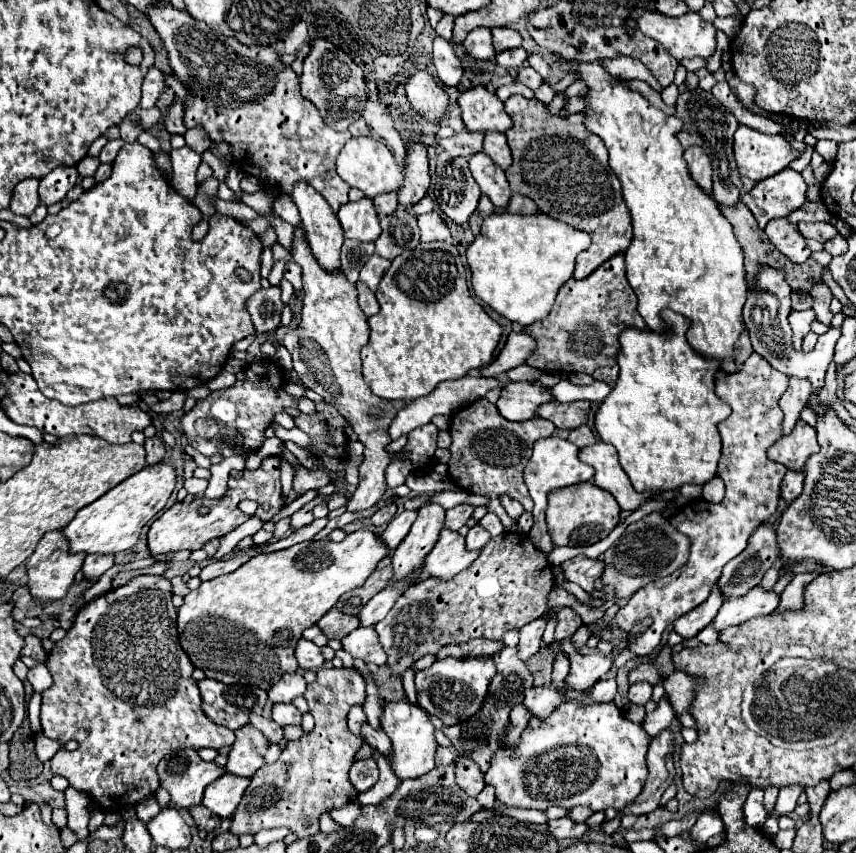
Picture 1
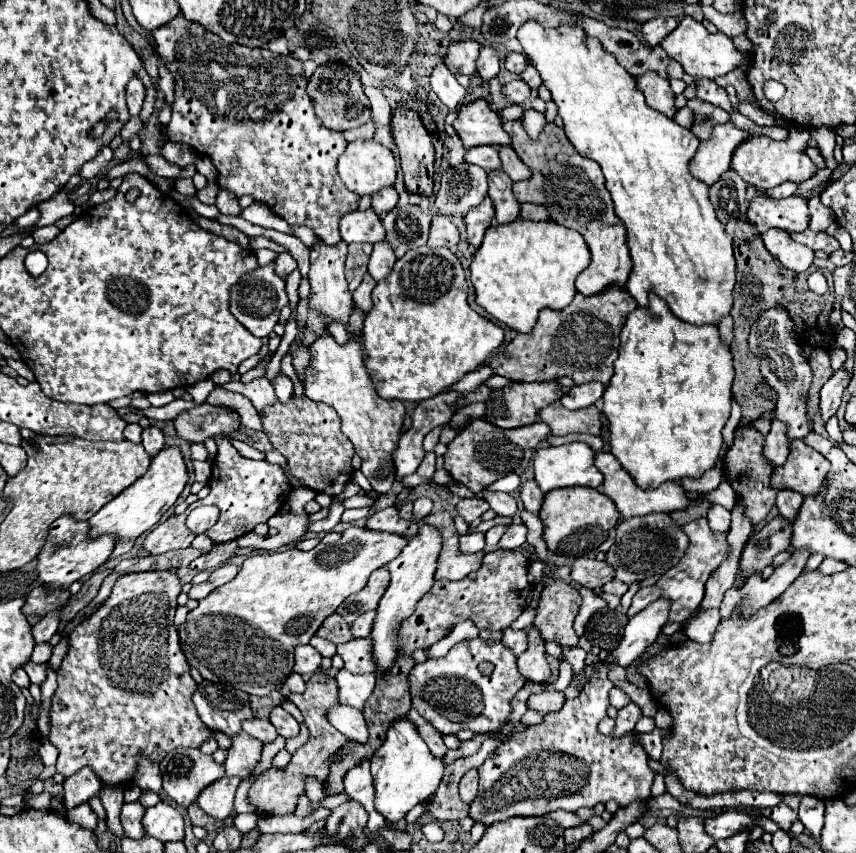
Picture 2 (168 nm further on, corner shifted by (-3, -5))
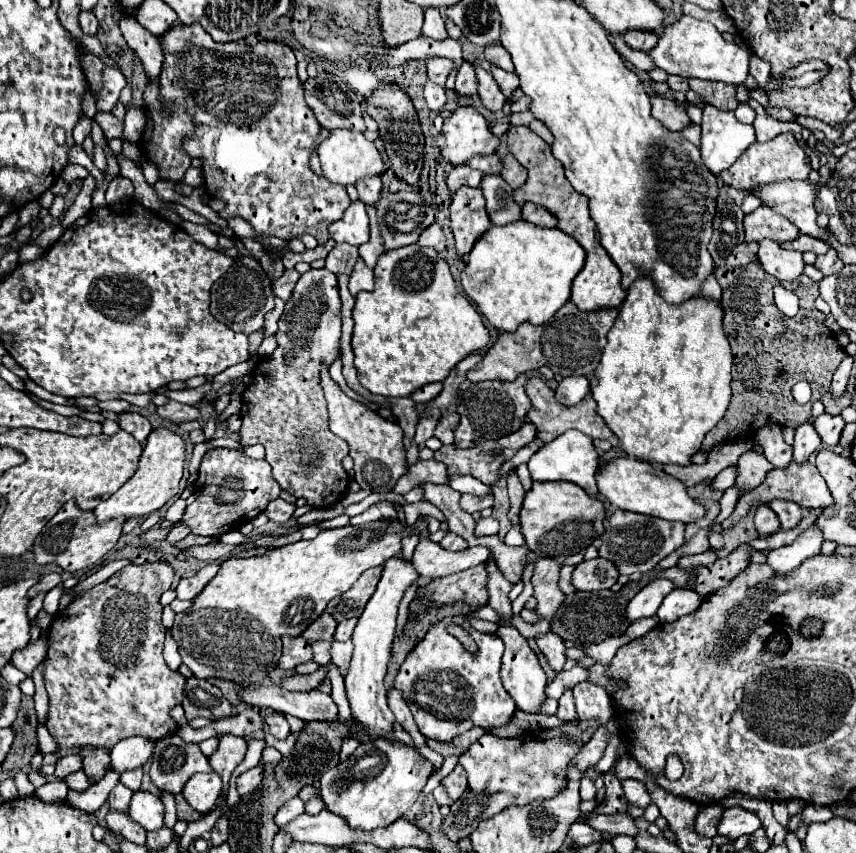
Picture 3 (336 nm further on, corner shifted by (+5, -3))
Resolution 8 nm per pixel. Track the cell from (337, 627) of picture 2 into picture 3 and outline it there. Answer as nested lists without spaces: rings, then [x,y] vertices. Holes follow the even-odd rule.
[[[324,612],[318,620],[314,620],[306,630],[304,630],[304,638],[308,642],[314,642],[314,640],[326,640],[326,642],[332,642],[334,640],[334,630],[336,630],[336,620]]]

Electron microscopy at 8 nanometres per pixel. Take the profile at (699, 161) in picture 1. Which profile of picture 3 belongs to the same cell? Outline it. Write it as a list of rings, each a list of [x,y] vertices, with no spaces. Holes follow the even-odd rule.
[[[704,106],[702,112],[700,152],[704,166],[718,178],[722,170],[732,166],[732,162],[756,142],[754,126],[742,124],[734,112],[712,110],[712,106]]]

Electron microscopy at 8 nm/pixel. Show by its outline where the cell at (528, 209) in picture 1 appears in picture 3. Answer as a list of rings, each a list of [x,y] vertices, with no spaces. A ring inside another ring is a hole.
[[[528,202],[522,206],[522,218],[526,222],[532,222],[536,226],[544,226],[544,228],[554,228],[556,226],[556,218],[552,218],[552,214],[548,214],[546,208],[534,204],[534,202]]]

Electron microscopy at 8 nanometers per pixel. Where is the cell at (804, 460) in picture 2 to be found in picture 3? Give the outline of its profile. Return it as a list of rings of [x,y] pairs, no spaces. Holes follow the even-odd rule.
[[[794,462],[790,464],[790,466],[786,466],[784,470],[780,470],[780,468],[774,468],[774,470],[770,470],[768,474],[766,474],[766,480],[756,488],[756,490],[752,490],[752,492],[748,492],[748,494],[744,494],[744,498],[740,498],[738,500],[738,504],[736,504],[736,510],[730,514],[730,518],[728,520],[724,520],[724,528],[730,528],[730,526],[734,526],[748,510],[750,510],[750,506],[752,504],[768,504],[770,500],[776,500],[776,498],[782,498],[782,500],[792,500],[792,502],[796,502],[800,508],[804,508],[804,510],[812,510],[812,508],[822,508],[822,506],[830,506],[834,500],[832,500],[832,496],[830,496],[830,490],[828,490],[828,484],[826,484],[826,480],[822,478],[822,474],[816,470],[816,466],[814,464],[810,464],[810,462],[804,462],[804,466],[794,466]]]

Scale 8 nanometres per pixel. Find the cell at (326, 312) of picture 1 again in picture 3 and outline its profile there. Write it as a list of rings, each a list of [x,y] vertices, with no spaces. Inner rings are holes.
[[[328,366],[320,368],[320,376],[320,386],[324,390],[330,412],[330,430],[332,434],[344,438],[350,446],[350,456],[354,460],[354,480],[360,484],[362,490],[392,492],[396,480],[406,472],[402,428],[396,422],[388,422],[386,418],[382,418],[366,404],[346,396],[340,384],[332,380]]]

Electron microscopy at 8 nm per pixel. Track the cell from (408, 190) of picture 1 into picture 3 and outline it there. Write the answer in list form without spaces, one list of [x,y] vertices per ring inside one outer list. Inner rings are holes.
[[[382,84],[374,90],[374,94],[366,100],[368,108],[366,112],[378,122],[380,128],[380,140],[384,142],[386,154],[392,162],[394,174],[404,180],[410,186],[418,186],[420,172],[424,166],[424,134],[420,130],[416,108],[412,106],[412,100],[404,90],[400,90],[394,84]]]

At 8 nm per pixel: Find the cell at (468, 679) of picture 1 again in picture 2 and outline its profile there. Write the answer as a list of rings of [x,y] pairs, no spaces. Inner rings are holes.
[[[482,638],[464,640],[450,648],[442,658],[428,658],[416,664],[408,674],[412,708],[420,712],[440,734],[456,734],[460,730],[472,730],[478,734],[500,730],[512,712],[512,698],[524,686],[520,672],[516,672],[516,656],[502,642],[490,642]],[[488,660],[494,664],[490,676],[478,672],[478,664]]]

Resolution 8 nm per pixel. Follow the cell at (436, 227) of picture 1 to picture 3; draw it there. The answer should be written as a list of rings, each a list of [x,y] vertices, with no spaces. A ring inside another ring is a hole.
[[[430,224],[422,234],[420,234],[420,240],[418,240],[420,246],[430,246],[430,248],[436,248],[438,252],[446,248],[446,238],[444,238],[444,232],[440,228],[440,224]]]

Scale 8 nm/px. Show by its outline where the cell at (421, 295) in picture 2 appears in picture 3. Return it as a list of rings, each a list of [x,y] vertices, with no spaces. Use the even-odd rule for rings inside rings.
[[[416,244],[388,250],[380,256],[374,268],[376,286],[372,292],[360,292],[354,306],[354,366],[358,370],[360,384],[372,394],[380,396],[412,396],[418,388],[430,382],[442,382],[450,370],[466,356],[482,350],[490,342],[490,332],[484,326],[476,308],[456,292],[454,278],[446,260],[436,250],[420,248]]]

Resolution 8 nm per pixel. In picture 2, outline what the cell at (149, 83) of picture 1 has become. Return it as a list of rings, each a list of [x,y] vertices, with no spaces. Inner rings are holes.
[[[132,78],[128,82],[128,86],[126,86],[126,106],[128,106],[128,112],[132,116],[138,116],[140,108],[142,108],[142,102],[144,102],[144,84],[138,78]]]

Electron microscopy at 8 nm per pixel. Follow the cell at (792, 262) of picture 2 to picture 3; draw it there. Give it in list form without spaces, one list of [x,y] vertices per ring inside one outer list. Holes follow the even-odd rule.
[[[770,238],[760,240],[758,260],[768,270],[768,274],[776,276],[778,280],[796,280],[804,270],[804,260],[800,252],[784,250],[778,242],[772,242]]]

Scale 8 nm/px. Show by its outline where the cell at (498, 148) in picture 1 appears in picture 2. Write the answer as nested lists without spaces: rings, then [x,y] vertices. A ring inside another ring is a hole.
[[[510,146],[500,148],[500,160],[502,160],[502,170],[510,176],[512,182],[522,182],[528,180],[528,176],[532,176],[532,170],[518,158],[518,154]]]

